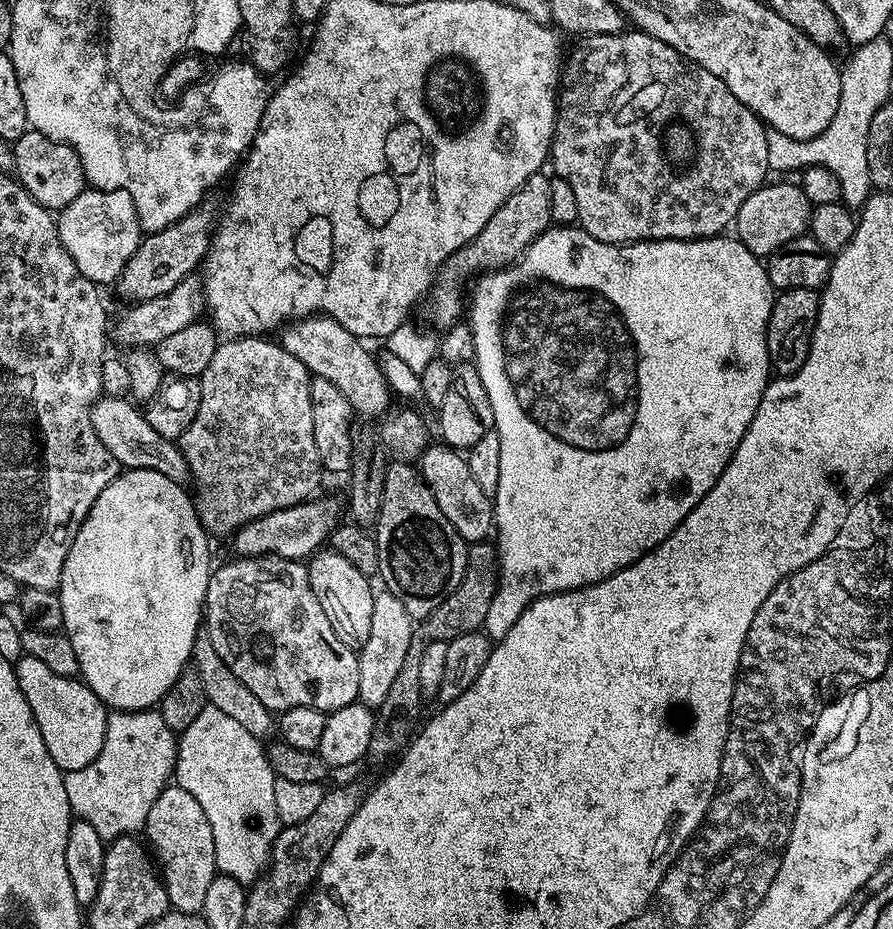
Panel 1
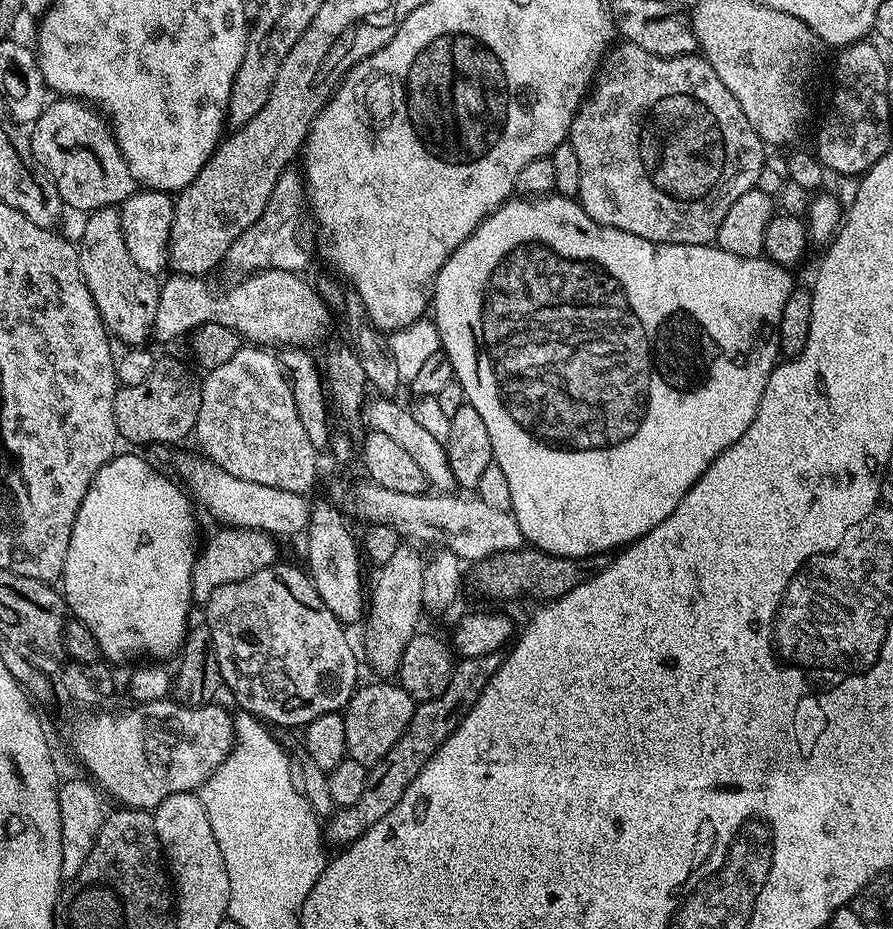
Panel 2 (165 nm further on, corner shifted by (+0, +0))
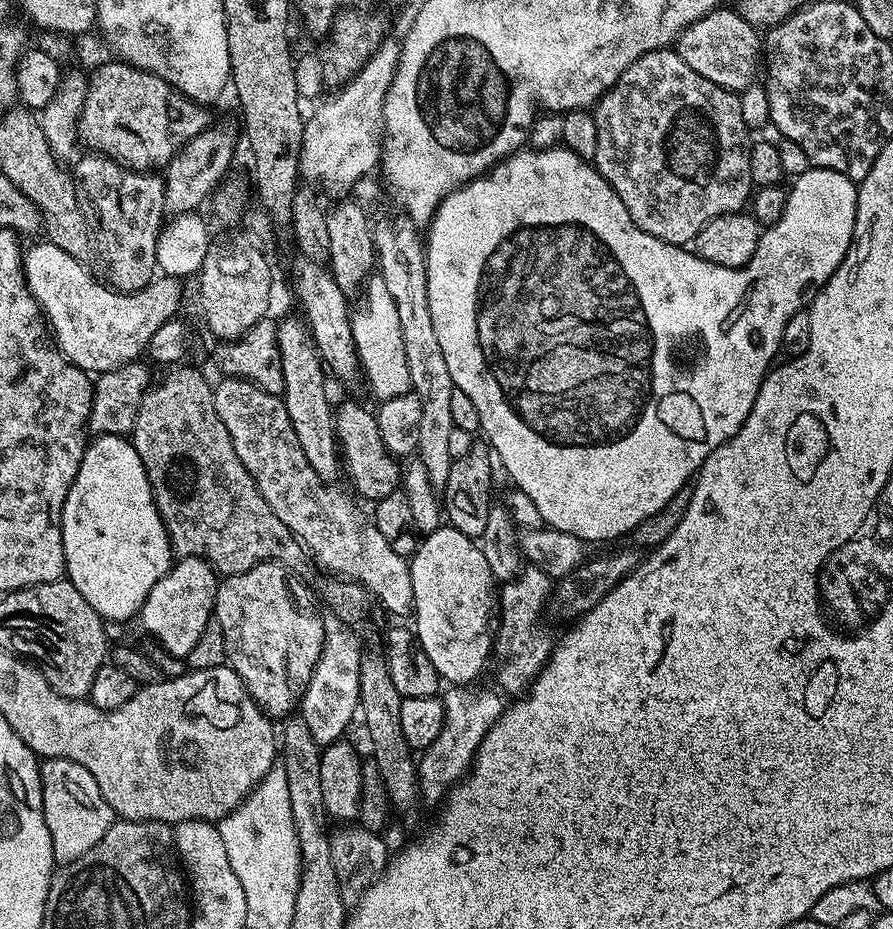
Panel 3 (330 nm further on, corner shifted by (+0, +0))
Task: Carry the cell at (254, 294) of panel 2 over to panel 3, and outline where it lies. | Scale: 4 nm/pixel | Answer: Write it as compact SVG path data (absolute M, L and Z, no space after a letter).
M43 242L23 253L24 277L32 291L33 298L39 302L41 313L51 331L53 341L60 353L70 363L89 374L109 372L127 364L139 361L145 355L154 330L167 320L173 319L180 308L180 284L175 276L157 275L141 292L118 292L107 283L95 280L87 272L85 261L76 260L66 250L56 244Z

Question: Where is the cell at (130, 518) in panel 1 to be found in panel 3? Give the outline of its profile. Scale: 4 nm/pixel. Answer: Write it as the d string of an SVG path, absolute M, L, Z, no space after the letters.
M96 436L84 449L78 474L66 494L60 525L66 578L105 621L128 620L131 616L133 619L146 602L154 582L162 579L174 563L168 527L156 509L156 499L142 466L142 458L138 458L138 450L134 450L131 439Z

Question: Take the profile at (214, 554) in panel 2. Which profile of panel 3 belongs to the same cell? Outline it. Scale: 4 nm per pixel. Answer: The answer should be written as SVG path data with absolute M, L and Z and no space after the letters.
M181 556L169 568L158 582L150 590L146 602L140 607L138 621L169 652L172 656L186 658L190 650L198 643L198 638L202 638L202 630L206 630L208 621L213 619L216 607L216 585L218 583L218 573L212 565L197 556Z

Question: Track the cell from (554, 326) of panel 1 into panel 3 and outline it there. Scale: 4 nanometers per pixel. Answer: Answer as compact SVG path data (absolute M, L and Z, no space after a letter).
M563 146L555 148L532 148L531 150L521 150L513 152L506 160L495 164L491 170L475 180L469 180L467 184L461 184L456 191L451 192L449 196L441 200L436 208L426 231L426 259L428 261L428 301L430 302L430 322L434 322L434 334L438 334L438 342L442 346L442 355L446 357L446 367L450 369L450 378L455 388L462 390L462 394L467 394L474 402L474 407L478 410L480 419L480 432L483 439L490 445L491 451L495 453L504 463L504 468L508 471L508 476L513 481L515 487L522 489L526 494L530 494L534 506L538 506L538 514L542 514L545 525L550 528L557 528L560 532L565 532L571 536L577 536L581 542L588 540L616 540L627 537L638 522L650 518L650 514L658 514L678 490L682 490L700 471L700 467L706 462L706 458L712 453L718 445L723 444L725 440L733 440L734 434L746 422L750 410L754 406L754 398L758 398L758 390L762 386L765 376L768 375L773 367L776 355L781 355L782 349L782 330L786 330L786 322L794 318L794 314L805 311L806 306L811 305L812 299L824 289L824 283L832 277L834 270L843 260L846 260L846 250L850 250L850 242L854 234L854 222L856 221L856 190L857 181L846 178L846 174L838 174L838 170L826 170L825 168L809 167L806 174L795 177L791 181L792 188L787 189L786 208L782 210L782 218L778 222L767 225L760 233L760 241L750 258L741 268L727 268L718 266L714 262L706 262L701 256L687 247L678 244L668 244L664 240L654 238L654 234L646 234L630 218L630 210L622 206L622 198L602 178L602 174L589 161L582 159L578 154L574 154L570 149Z

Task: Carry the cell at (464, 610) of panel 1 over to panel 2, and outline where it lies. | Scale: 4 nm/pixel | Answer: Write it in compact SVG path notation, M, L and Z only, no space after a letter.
M539 550L524 551L499 552L485 560L475 561L471 565L473 586L492 600L516 600L519 596L529 596L535 602L547 602L570 594L574 586L582 586L582 582L586 582L589 576L596 576L614 562L608 554L575 560L565 556L552 556Z

